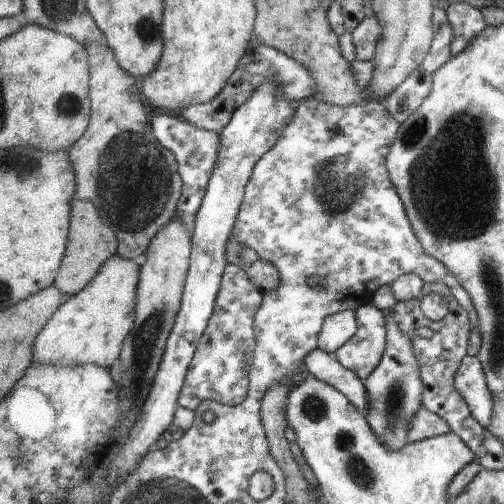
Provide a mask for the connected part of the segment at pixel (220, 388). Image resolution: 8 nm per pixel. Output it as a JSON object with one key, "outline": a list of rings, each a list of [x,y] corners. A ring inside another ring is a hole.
{"outline":[[[227,263],[212,316],[190,361],[178,407],[193,411],[203,400],[234,406],[246,398],[256,344],[255,314],[262,299],[263,293],[252,284],[246,269]]]}

